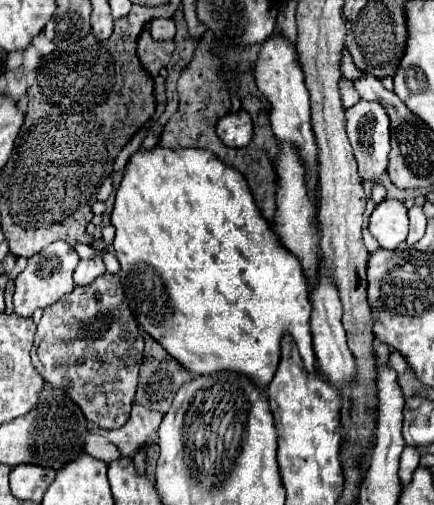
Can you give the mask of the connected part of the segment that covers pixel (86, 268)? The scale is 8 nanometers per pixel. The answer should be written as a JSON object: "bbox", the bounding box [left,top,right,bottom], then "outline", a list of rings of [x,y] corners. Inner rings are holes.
{"bbox":[74,259,104,285],"outline":[[[88,259],[88,261],[80,261],[76,271],[74,271],[74,283],[76,285],[90,285],[96,277],[100,277],[104,273],[104,263],[100,259]]]}

